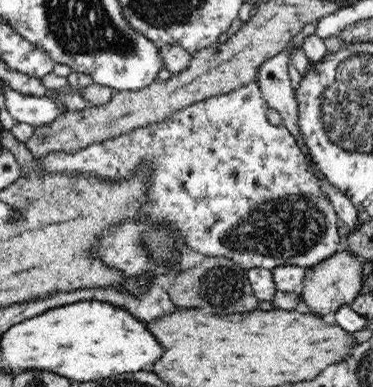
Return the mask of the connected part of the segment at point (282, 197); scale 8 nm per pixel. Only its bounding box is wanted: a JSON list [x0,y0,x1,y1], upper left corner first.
[37,81,342,270]

